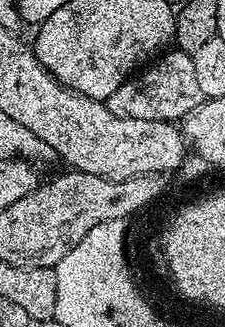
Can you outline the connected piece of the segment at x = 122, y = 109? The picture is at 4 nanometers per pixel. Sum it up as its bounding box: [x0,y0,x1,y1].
[106,48,205,120]

